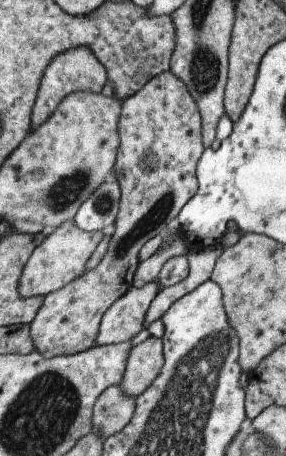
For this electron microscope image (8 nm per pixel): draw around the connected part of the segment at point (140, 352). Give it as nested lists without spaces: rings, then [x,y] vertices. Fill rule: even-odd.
[[[150,336],[130,350],[119,383],[128,398],[137,398],[158,377],[164,363],[161,338]]]

